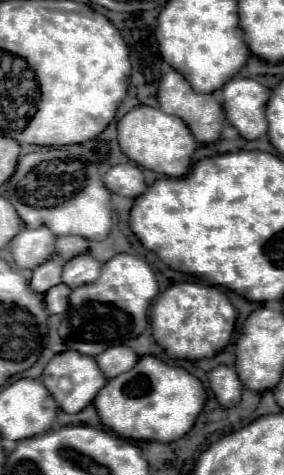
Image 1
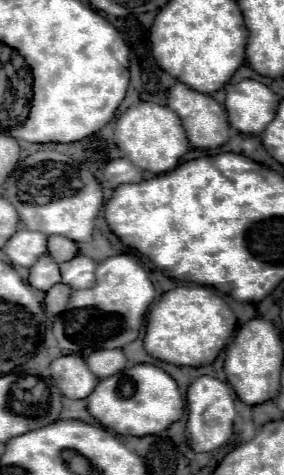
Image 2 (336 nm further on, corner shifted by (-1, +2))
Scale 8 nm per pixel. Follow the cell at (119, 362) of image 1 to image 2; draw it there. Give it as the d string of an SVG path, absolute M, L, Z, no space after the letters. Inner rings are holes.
M96 350L86 358L86 362L98 378L112 376L126 368L126 356L122 350Z

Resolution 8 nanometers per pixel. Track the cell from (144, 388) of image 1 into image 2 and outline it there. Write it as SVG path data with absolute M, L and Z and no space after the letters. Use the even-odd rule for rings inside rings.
M136 364L100 380L92 396L86 398L88 412L108 430L122 436L148 436L160 434L184 414L184 398L178 390L176 380L154 364Z

